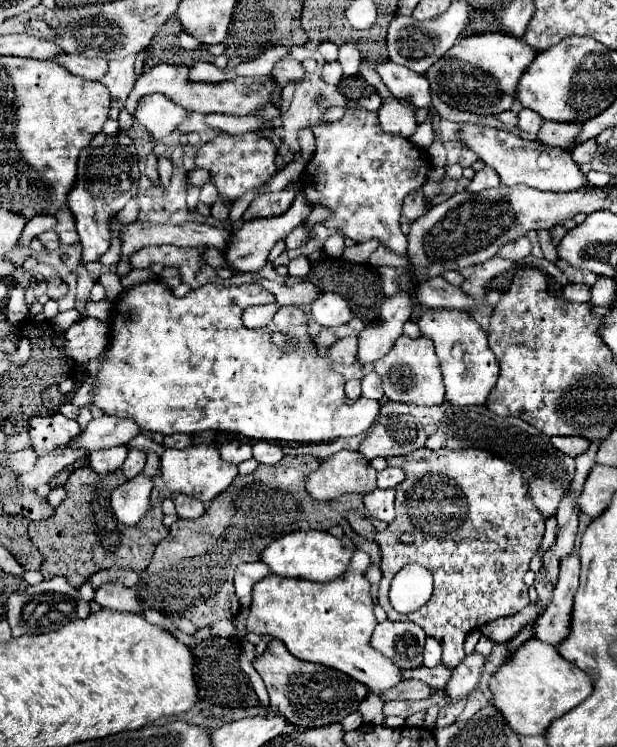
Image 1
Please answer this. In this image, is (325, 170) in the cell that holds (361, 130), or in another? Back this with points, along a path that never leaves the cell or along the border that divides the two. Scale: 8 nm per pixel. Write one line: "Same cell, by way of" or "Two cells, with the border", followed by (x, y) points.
Same cell, by way of (341, 144)

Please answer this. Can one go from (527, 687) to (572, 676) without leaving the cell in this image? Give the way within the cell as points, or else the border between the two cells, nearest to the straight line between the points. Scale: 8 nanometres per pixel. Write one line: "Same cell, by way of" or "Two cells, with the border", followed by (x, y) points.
Same cell, by way of (552, 682)

